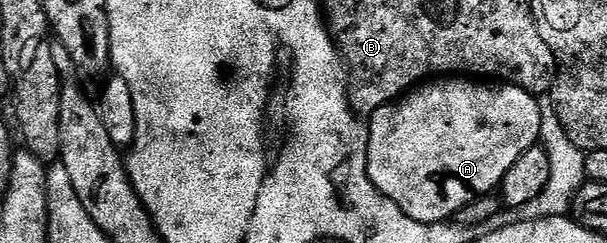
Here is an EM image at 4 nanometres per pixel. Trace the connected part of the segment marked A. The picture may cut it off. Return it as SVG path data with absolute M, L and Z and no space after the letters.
M445 76L440 80L426 81L396 102L376 110L367 125L369 179L380 194L399 204L411 220L420 222L452 219L479 196L492 195L500 187L503 176L507 176L507 168L511 168L523 152L538 145L541 137L539 101L534 95L518 86L489 85L465 76Z

